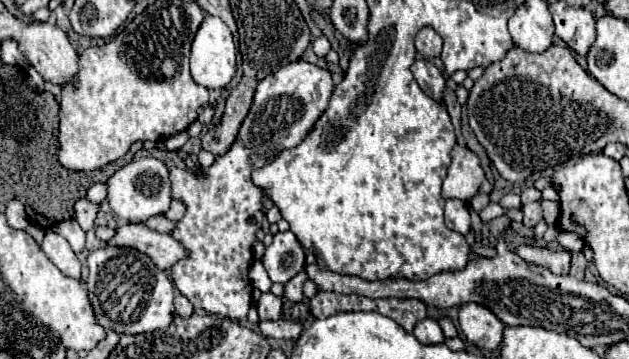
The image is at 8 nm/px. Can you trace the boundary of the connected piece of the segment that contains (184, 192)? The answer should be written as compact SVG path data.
M296 60L286 64L276 74L266 76L264 80L258 82L254 104L240 126L236 142L224 156L216 158L216 162L206 170L206 176L184 172L180 168L174 168L170 172L172 198L182 200L186 204L186 214L178 222L172 236L190 250L190 256L186 260L174 264L172 280L180 290L180 294L184 294L194 304L196 310L206 310L210 314L234 318L234 320L246 320L248 308L252 304L252 284L248 280L248 268L252 264L252 242L256 240L256 230L260 228L264 218L262 212L264 194L260 188L252 184L250 172L254 168L268 164L280 150L298 146L302 138L310 132L314 122L320 118L320 114L326 110L332 90L334 90L334 82L328 70L318 68L316 64L310 64L306 60Z

